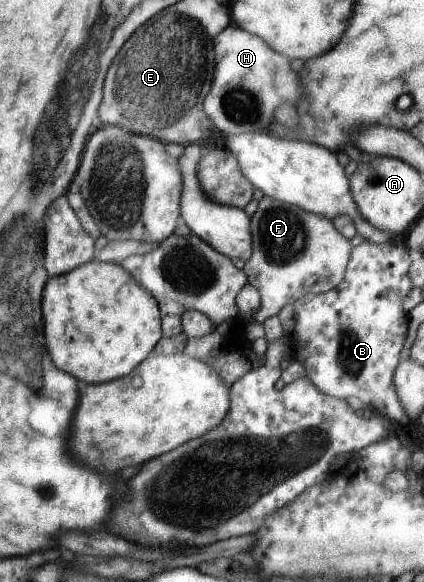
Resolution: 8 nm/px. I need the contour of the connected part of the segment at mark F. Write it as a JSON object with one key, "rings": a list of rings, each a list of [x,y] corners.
{"rings":[[[264,195],[250,217],[253,253],[249,260],[244,261],[242,272],[247,275],[248,284],[257,288],[260,304],[250,319],[239,319],[239,315],[233,317],[230,324],[234,327],[233,334],[244,322],[262,323],[277,314],[283,305],[292,304],[305,294],[318,294],[335,288],[344,279],[344,269],[352,251],[349,239],[340,234],[332,220],[309,213],[300,206]]]}

